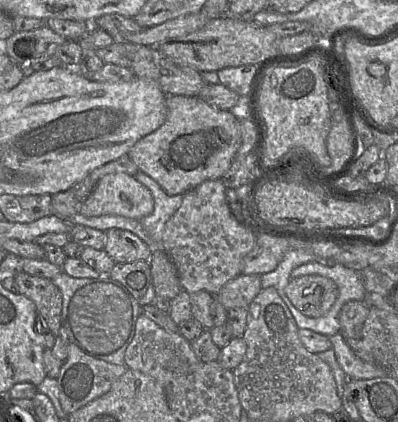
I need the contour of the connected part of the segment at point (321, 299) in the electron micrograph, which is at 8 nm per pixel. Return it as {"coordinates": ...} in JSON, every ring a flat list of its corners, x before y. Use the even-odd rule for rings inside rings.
{"coordinates":[[304,275,290,277,285,294,303,315,317,318,328,313,338,297,338,287,327,277]]}

